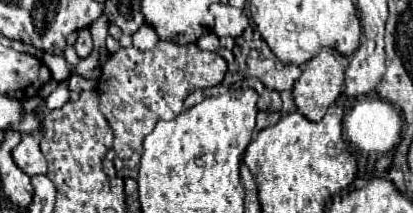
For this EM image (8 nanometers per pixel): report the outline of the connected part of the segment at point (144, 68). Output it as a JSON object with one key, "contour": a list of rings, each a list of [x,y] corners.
{"contour":[[[160,40],[152,50],[138,50],[138,48],[120,48],[116,54],[108,58],[102,66],[98,96],[100,96],[100,110],[106,116],[112,132],[114,132],[114,150],[118,158],[122,158],[124,168],[136,172],[138,162],[142,156],[142,140],[152,132],[158,120],[174,120],[184,106],[184,98],[196,88],[216,86],[224,80],[226,74],[226,60],[216,52],[204,52],[196,44],[174,44],[168,40]]]}

